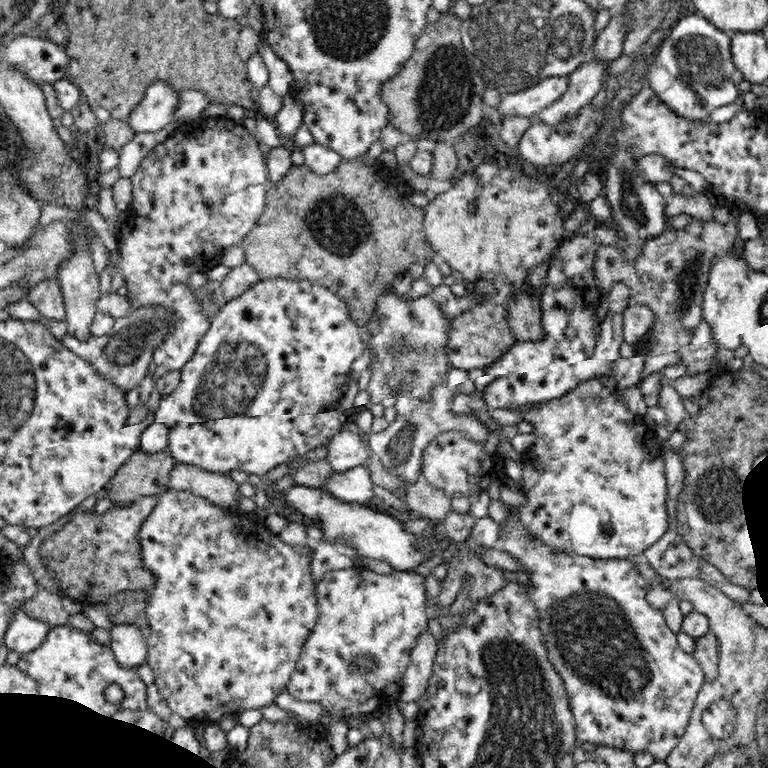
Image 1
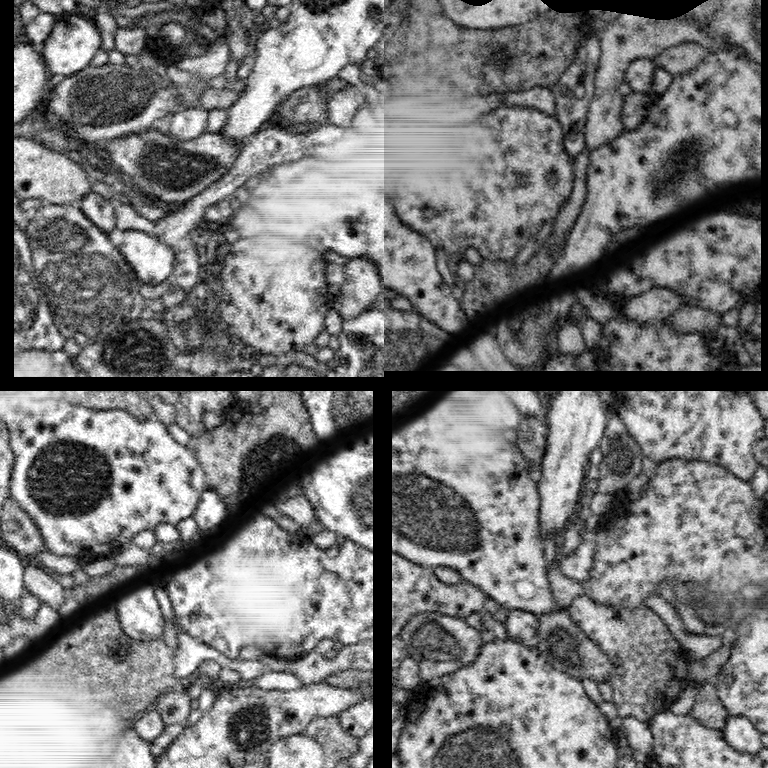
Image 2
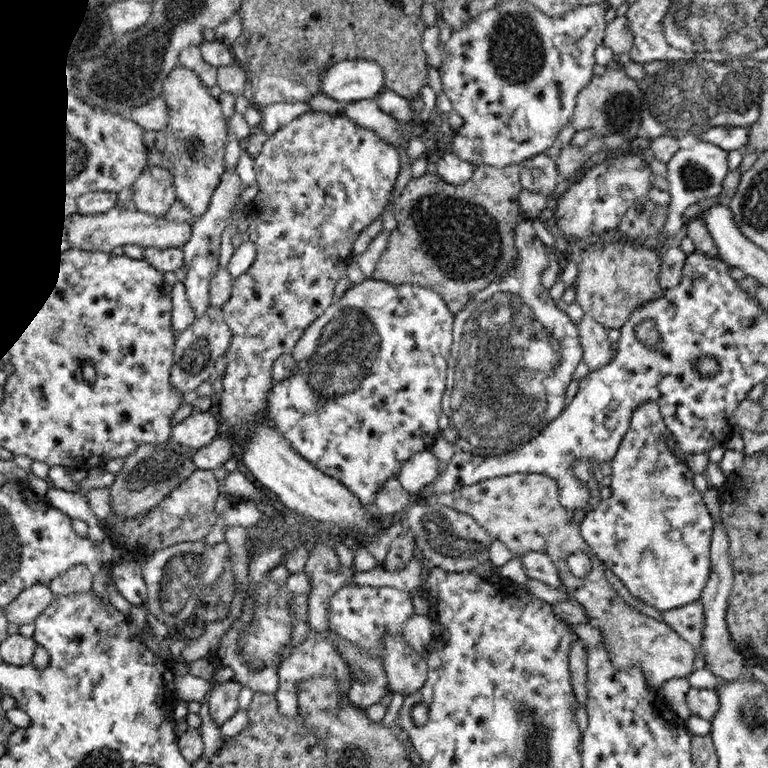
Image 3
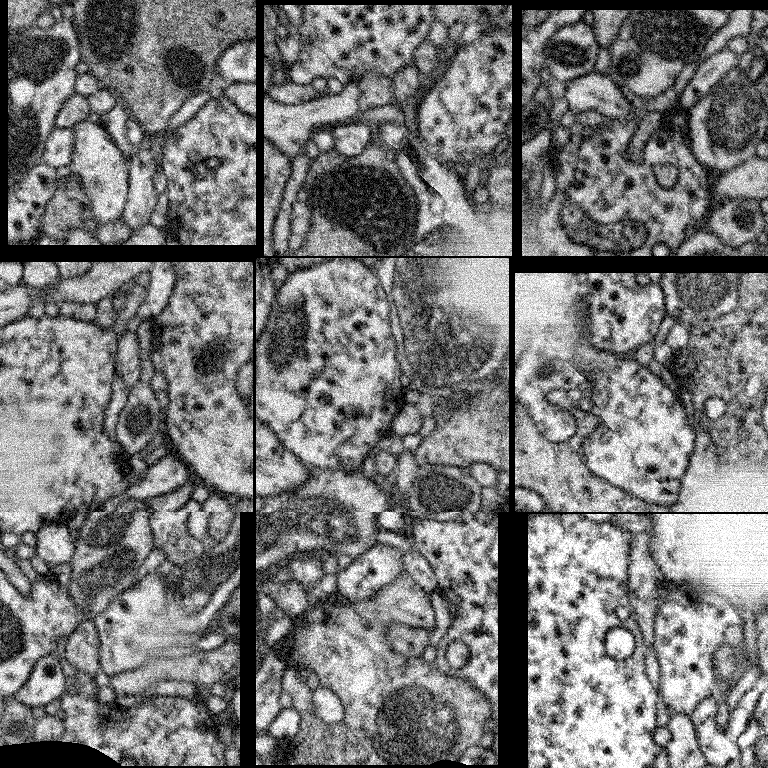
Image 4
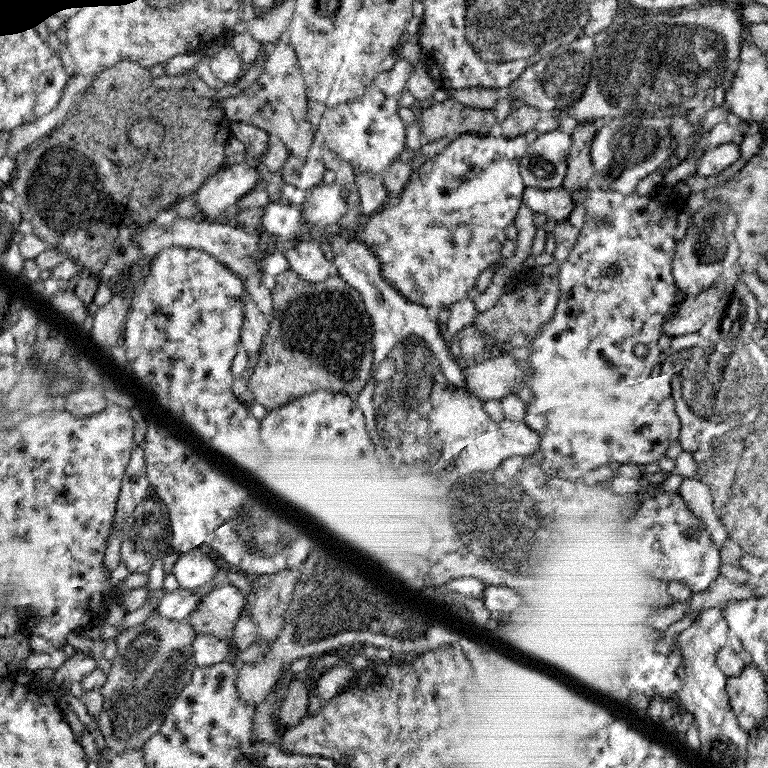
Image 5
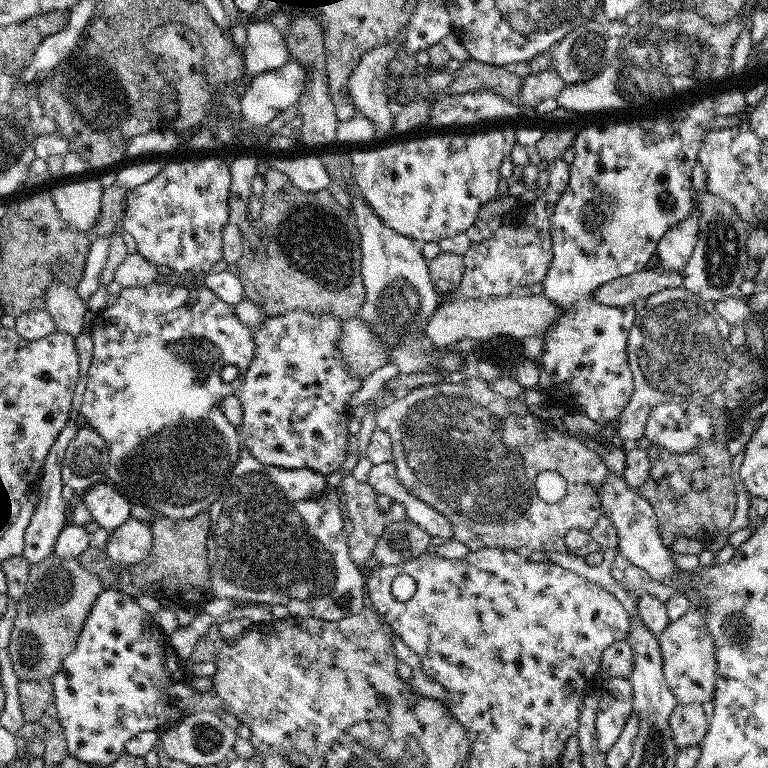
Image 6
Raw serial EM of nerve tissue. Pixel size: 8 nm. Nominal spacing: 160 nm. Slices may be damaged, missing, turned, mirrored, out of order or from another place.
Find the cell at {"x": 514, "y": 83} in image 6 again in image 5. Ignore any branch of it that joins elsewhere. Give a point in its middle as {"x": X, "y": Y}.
{"x": 446, "y": 119}

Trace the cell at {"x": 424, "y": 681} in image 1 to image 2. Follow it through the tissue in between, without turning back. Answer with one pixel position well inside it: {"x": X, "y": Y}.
{"x": 659, "y": 304}

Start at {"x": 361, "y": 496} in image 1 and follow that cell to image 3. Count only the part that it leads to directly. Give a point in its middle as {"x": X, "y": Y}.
{"x": 707, "y": 315}

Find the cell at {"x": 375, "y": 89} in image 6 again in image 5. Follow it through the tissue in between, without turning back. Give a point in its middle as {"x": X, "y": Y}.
{"x": 373, "y": 195}

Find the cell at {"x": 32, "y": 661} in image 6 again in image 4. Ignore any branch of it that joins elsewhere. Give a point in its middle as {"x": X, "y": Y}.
{"x": 116, "y": 538}

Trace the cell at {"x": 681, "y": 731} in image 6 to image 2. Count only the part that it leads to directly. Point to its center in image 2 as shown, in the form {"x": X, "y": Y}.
{"x": 677, "y": 59}

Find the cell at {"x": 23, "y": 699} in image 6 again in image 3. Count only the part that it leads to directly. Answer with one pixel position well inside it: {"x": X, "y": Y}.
{"x": 81, "y": 579}

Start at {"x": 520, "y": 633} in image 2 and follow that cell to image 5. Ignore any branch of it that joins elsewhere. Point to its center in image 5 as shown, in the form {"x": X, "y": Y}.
{"x": 194, "y": 570}

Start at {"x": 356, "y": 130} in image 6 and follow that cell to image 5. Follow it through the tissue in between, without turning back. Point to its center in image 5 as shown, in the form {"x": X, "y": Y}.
{"x": 325, "y": 205}

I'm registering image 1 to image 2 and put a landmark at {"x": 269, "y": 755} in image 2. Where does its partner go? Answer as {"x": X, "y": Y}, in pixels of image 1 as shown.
{"x": 24, "y": 201}

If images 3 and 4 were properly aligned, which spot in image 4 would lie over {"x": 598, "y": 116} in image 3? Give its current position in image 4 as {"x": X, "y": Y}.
{"x": 454, "y": 23}

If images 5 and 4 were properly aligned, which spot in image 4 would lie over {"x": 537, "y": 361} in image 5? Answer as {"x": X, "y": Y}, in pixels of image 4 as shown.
{"x": 556, "y": 237}

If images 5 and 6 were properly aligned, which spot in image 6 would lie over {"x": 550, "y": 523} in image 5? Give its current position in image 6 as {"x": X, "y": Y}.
{"x": 503, "y": 459}

